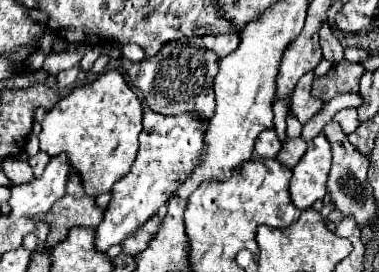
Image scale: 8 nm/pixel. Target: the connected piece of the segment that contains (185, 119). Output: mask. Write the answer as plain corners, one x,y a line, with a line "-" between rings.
143,107
143,131
139,137
137,159
127,175
123,175
111,189
111,201
105,209
103,221
95,229
95,249
105,253
111,245
119,245
125,237
135,233
149,217
153,217
161,205
167,203
171,193
183,183
193,167
199,165
199,151
203,149
205,121
193,117
193,113
181,113
175,117
155,115

